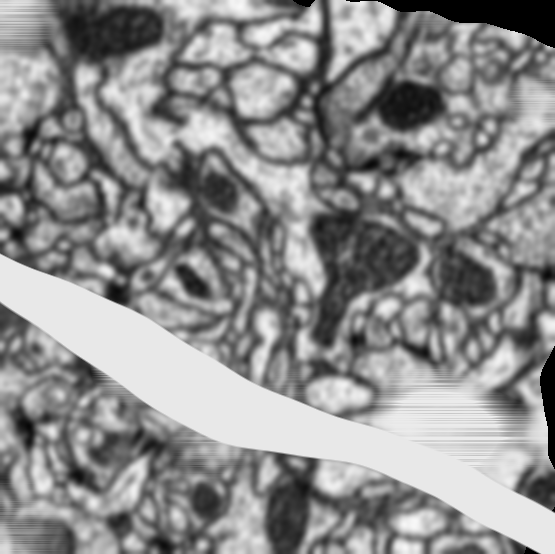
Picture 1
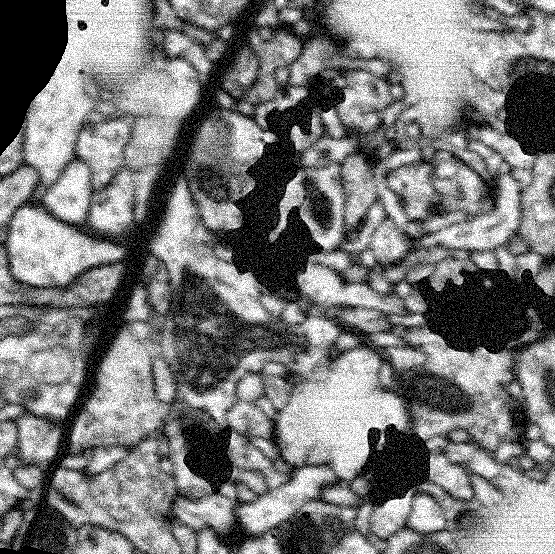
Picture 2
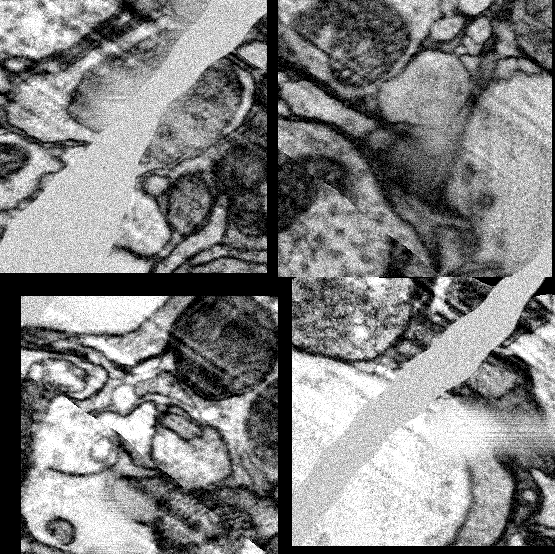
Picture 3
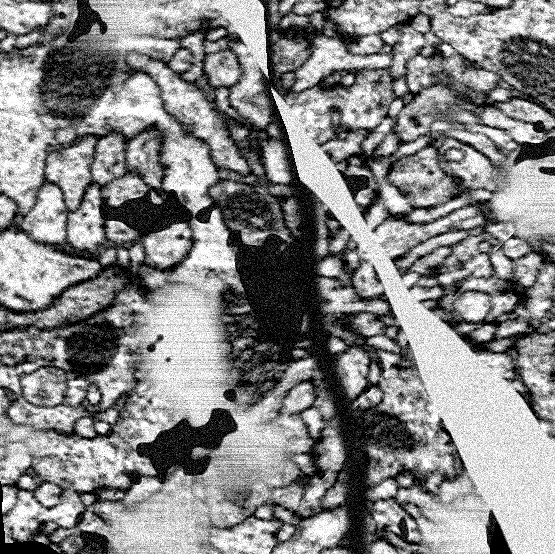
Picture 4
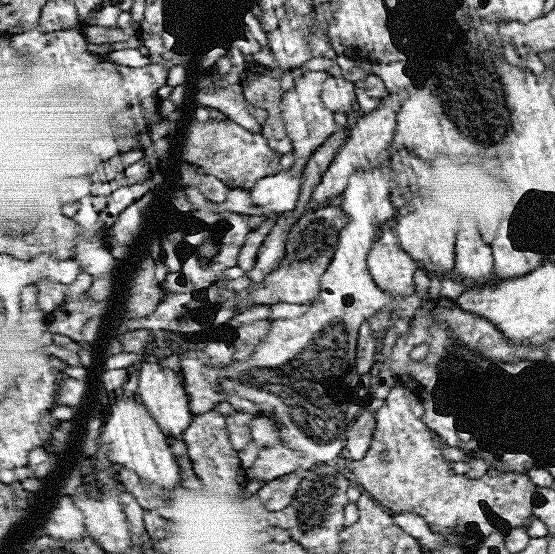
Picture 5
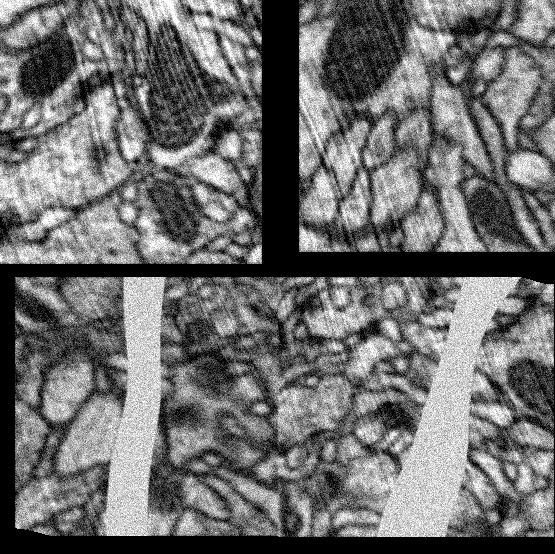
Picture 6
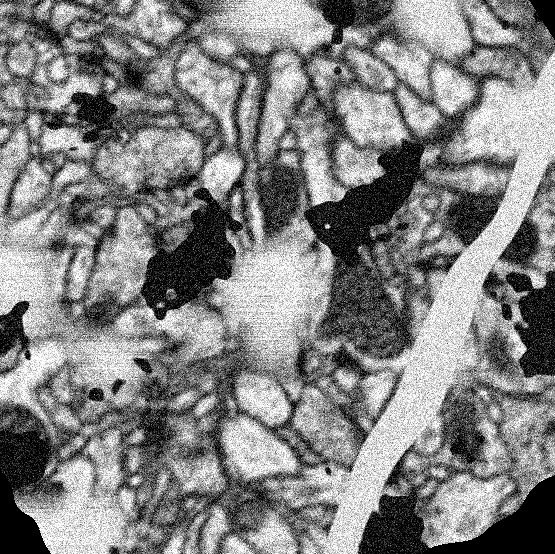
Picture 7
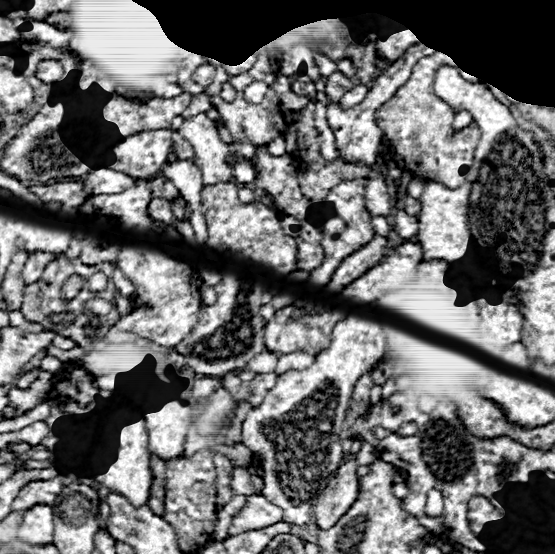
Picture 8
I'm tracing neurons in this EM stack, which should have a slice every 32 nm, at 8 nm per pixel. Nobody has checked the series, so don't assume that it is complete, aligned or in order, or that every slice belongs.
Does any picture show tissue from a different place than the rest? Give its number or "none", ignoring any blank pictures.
3

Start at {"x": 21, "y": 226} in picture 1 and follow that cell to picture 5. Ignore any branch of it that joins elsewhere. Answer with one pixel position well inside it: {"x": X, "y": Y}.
{"x": 288, "y": 45}

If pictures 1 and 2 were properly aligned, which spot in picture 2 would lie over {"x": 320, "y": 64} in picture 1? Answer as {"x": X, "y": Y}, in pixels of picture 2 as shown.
{"x": 109, "y": 238}

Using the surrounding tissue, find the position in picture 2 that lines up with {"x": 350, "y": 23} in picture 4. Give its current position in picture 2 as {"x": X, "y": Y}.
{"x": 340, "y": 23}

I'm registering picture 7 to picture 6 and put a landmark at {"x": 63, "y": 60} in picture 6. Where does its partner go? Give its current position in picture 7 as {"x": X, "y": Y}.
{"x": 466, "y": 227}

